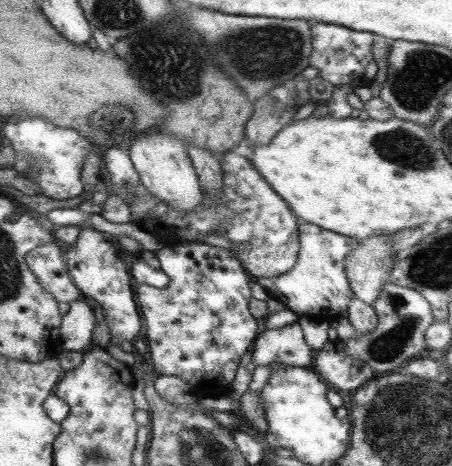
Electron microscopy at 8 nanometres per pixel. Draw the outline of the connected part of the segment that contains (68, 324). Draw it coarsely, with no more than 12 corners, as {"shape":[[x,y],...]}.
{"shape":[[87,299],[69,303],[58,332],[62,350],[87,348],[95,324]]}

